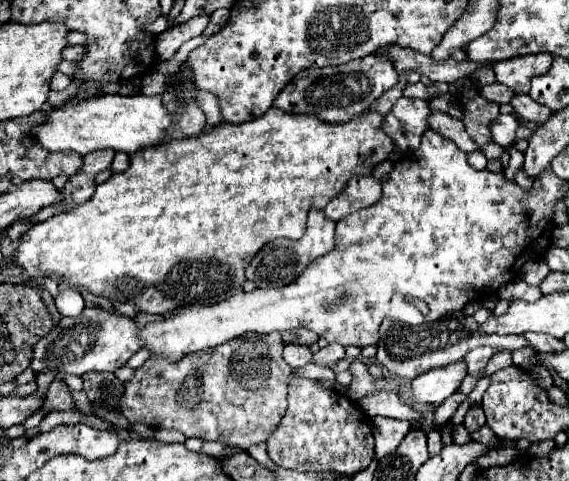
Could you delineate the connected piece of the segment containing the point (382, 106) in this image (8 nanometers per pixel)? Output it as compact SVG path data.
M401 75L401 77L399 77L399 83L397 83L395 87L391 87L387 93L383 93L383 95L371 105L369 111L375 111L375 113L381 113L381 115L387 115L387 113L391 111L393 103L401 97L401 91L403 91L403 87L405 87L407 83L415 83L415 81L405 81L405 77Z

